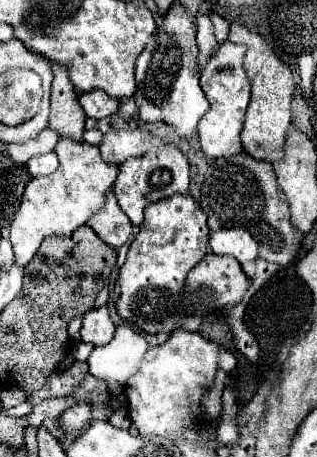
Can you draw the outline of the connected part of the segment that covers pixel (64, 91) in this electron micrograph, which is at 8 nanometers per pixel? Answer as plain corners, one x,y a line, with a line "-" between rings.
48,59
48,65
52,67
52,73
54,73
50,129
56,129
60,137
82,139
86,113
78,103
78,93
74,85
70,83
68,71
60,63
50,61
50,59

